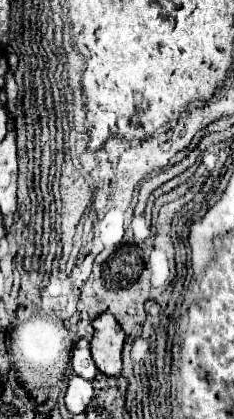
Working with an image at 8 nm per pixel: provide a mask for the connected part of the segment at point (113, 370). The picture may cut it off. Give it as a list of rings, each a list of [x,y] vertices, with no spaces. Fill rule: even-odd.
[[[102,313],[94,319],[94,339],[90,351],[98,371],[108,377],[118,377],[122,373],[122,345],[124,331],[110,313]]]

